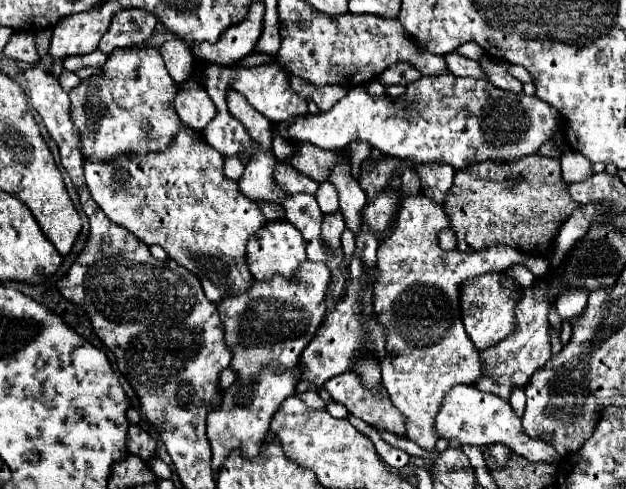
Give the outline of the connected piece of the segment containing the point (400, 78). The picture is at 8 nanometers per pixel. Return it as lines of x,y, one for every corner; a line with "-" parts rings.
398,62
390,68
386,68
382,74
380,74
380,82
384,86
388,84
402,84
402,86
408,86
410,82
418,80
422,74
418,74
418,70
412,66
412,64
406,64
406,62

